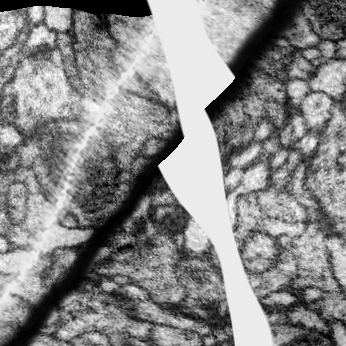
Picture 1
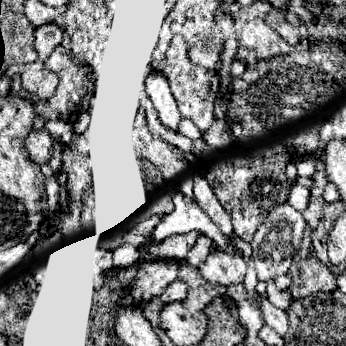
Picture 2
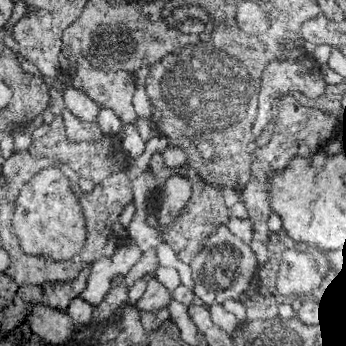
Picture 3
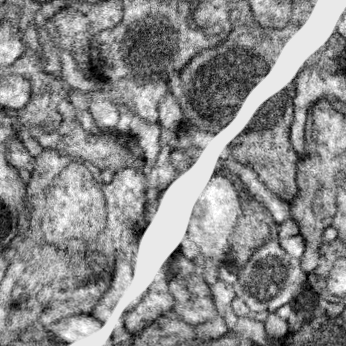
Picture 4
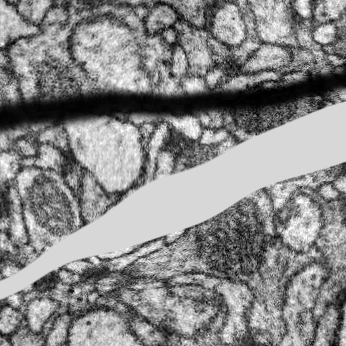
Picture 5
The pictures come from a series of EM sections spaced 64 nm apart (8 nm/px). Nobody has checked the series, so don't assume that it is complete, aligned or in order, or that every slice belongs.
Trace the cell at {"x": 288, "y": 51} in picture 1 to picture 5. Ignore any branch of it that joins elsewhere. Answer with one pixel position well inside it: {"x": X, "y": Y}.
{"x": 49, "y": 210}

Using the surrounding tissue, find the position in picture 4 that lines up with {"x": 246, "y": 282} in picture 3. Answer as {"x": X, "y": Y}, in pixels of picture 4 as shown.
{"x": 296, "y": 289}

